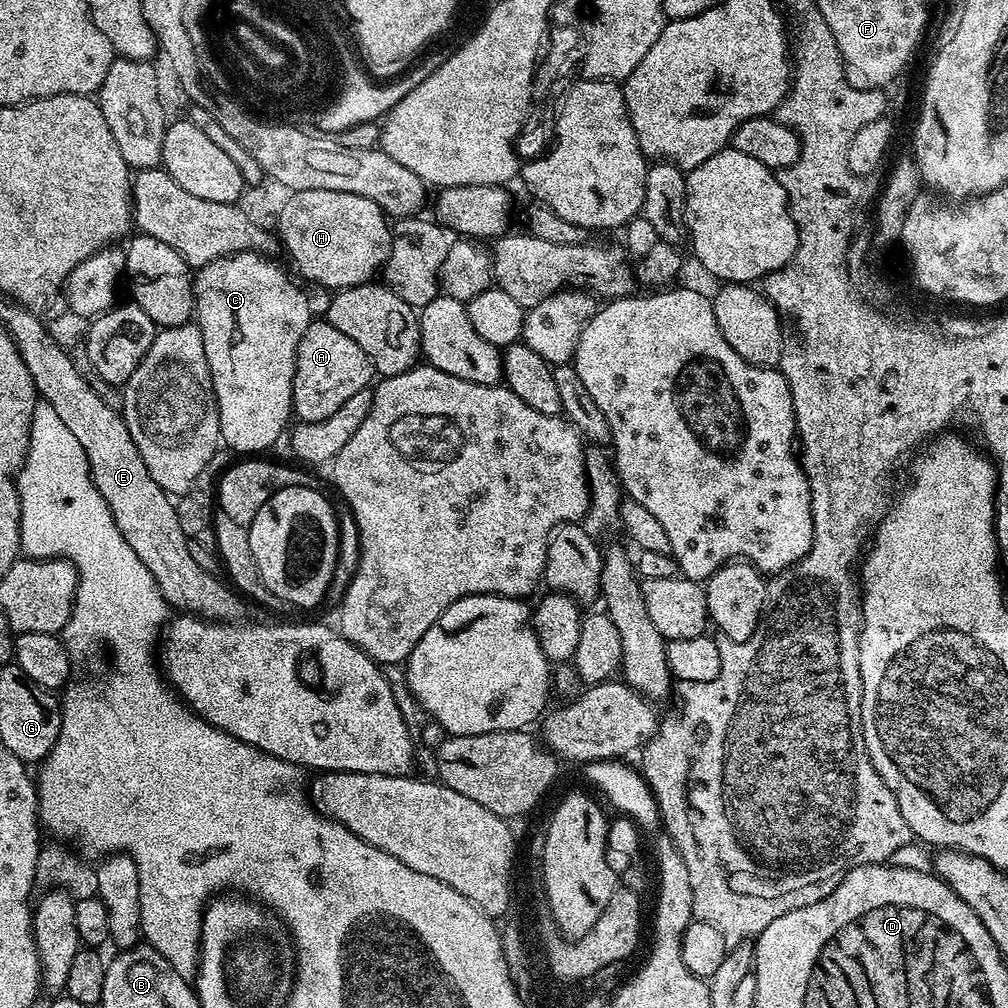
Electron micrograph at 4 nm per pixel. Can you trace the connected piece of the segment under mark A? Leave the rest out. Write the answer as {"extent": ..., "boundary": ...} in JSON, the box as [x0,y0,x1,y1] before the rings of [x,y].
{"extent":[292,319,374,424],"boundary":[[[313,319],[312,323],[308,325],[306,334],[302,334],[302,342],[298,342],[296,351],[296,369],[292,379],[292,411],[295,419],[309,424],[330,418],[330,414],[334,414],[334,410],[338,410],[338,406],[342,406],[342,402],[346,402],[346,398],[354,398],[354,394],[358,394],[358,390],[369,387],[373,383],[372,376],[374,377],[374,369],[370,358],[366,358],[362,346],[358,346],[358,342],[346,338],[346,334],[342,334],[342,330],[330,326],[327,319]]]}

